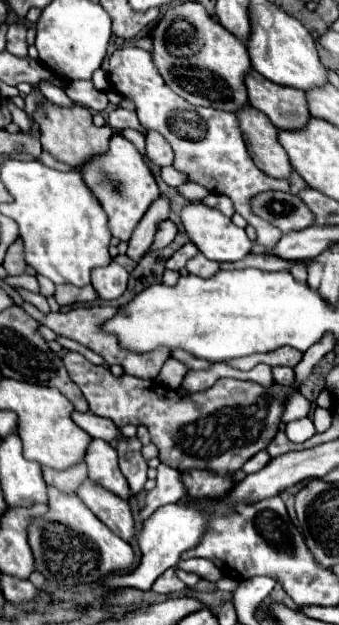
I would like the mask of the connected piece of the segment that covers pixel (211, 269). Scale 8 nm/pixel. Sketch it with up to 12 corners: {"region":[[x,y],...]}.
{"region":[[202,253],[186,263],[186,269],[198,277],[212,277],[220,263]]}

